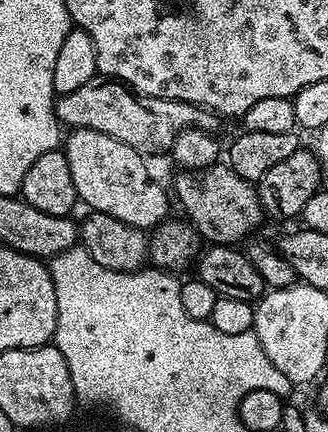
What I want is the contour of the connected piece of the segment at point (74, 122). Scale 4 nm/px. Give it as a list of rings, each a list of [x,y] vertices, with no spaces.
[[[94,79],[79,87],[79,91],[60,94],[56,98],[57,120],[62,126],[69,125],[70,130],[90,129],[103,131],[111,139],[127,143],[137,153],[168,154],[173,141],[185,129],[216,130],[218,114],[200,105],[186,101],[164,101],[158,97],[142,97],[133,92],[128,85],[116,79]]]

